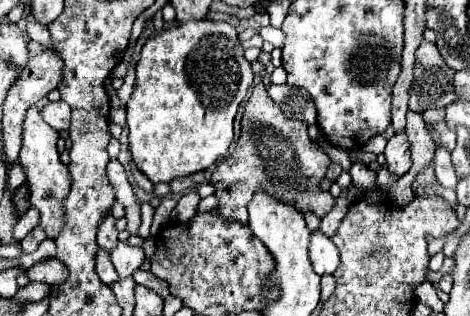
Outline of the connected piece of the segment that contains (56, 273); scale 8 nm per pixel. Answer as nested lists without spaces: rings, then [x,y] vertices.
[[[50,257],[50,259],[42,259],[36,265],[32,265],[26,271],[26,275],[30,277],[30,281],[54,285],[54,283],[62,283],[66,279],[66,267],[58,259]]]

